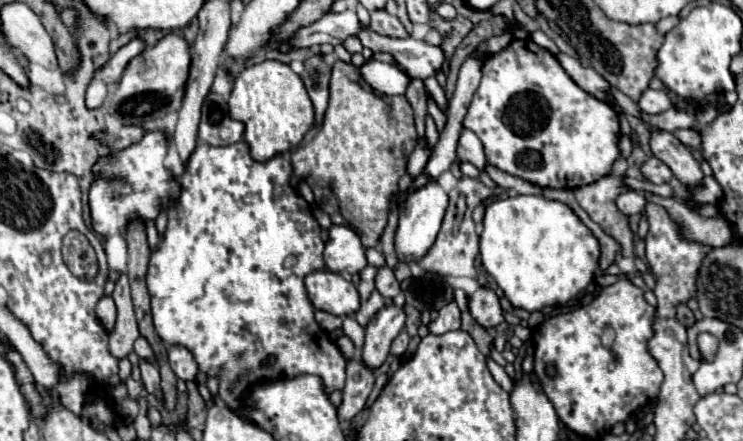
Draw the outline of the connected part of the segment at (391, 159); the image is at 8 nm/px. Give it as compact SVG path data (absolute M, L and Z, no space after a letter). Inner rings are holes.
M342 61L332 65L330 101L324 123L306 145L292 153L292 167L294 175L304 181L316 179L308 185L314 191L318 207L330 215L334 225L340 225L346 219L350 227L364 235L360 237L364 247L376 247L388 223L390 199L398 191L398 179L406 171L408 155L404 145L410 145L410 151L414 151L416 129L412 109L404 97L396 97L394 115L392 107L380 99L380 95L350 79L350 71L354 71L354 65Z

